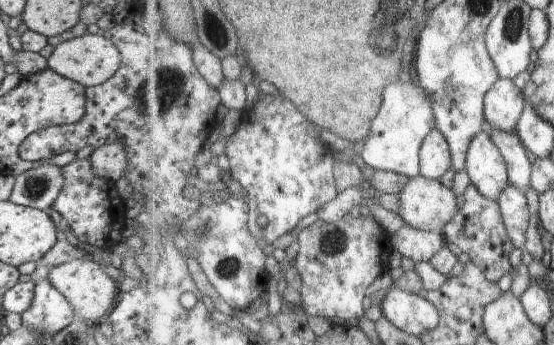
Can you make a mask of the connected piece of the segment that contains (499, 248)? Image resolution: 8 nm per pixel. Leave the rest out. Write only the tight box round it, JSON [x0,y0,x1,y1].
[445,184,516,282]

